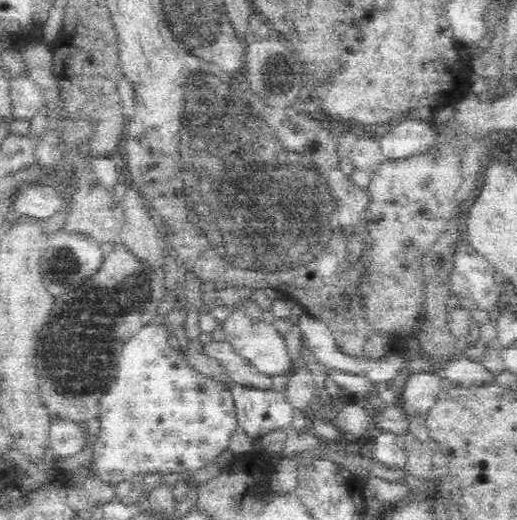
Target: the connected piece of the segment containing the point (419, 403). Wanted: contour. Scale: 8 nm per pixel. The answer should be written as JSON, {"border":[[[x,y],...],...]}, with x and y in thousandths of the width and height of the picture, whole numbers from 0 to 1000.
{"border":[[[839,713],[799,715],[778,733],[778,748],[770,758],[774,777],[791,794],[822,798],[847,775],[859,737],[861,733]]]}

